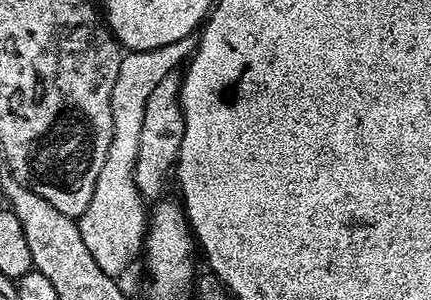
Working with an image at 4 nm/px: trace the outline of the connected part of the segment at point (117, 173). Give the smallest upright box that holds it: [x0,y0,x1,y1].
[77,34,199,278]

